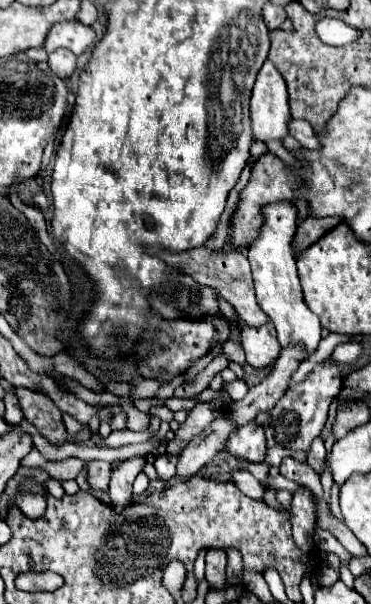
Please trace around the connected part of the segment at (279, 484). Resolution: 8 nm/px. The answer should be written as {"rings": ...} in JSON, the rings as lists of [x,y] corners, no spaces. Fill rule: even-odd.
{"rings":[[[268,474],[268,477],[266,478],[266,483],[268,483],[268,486],[270,488],[279,488],[279,489],[286,489],[288,491],[291,490],[291,492],[295,492],[300,487],[299,484],[296,482],[287,480],[282,475],[278,474],[276,477],[270,476]]]}

